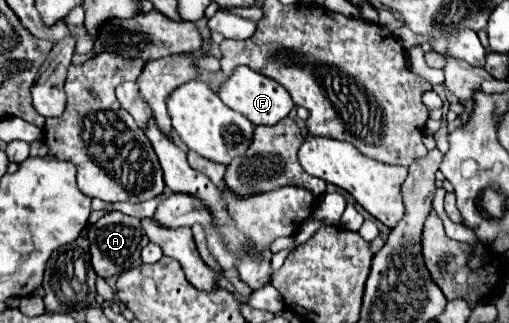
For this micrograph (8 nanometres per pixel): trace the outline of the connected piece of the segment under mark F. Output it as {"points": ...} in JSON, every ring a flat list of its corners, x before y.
{"points":[[239,66,235,68,233,76,221,86,219,90,219,98,235,112,243,114,251,124,255,126,273,126,277,124,279,120,283,120,291,110,293,110,293,100,289,96,289,92,279,86,277,82,271,82,267,80,267,76,263,74,255,74,251,68,247,66]]}

